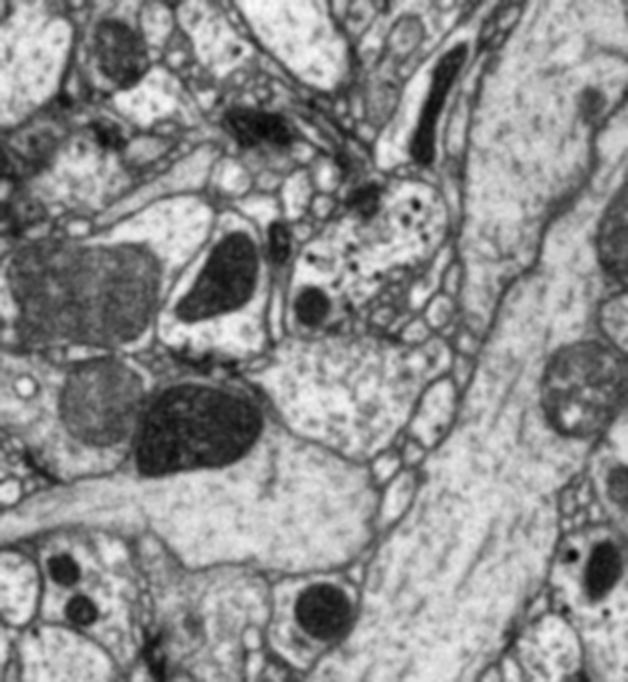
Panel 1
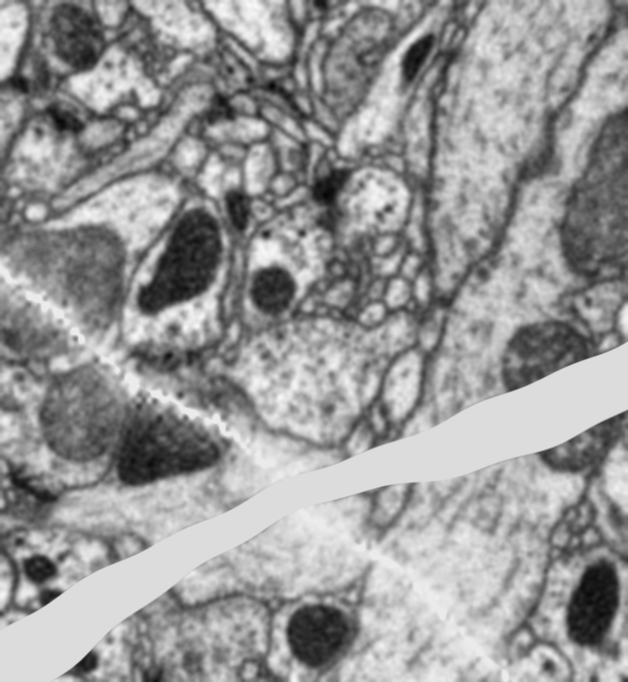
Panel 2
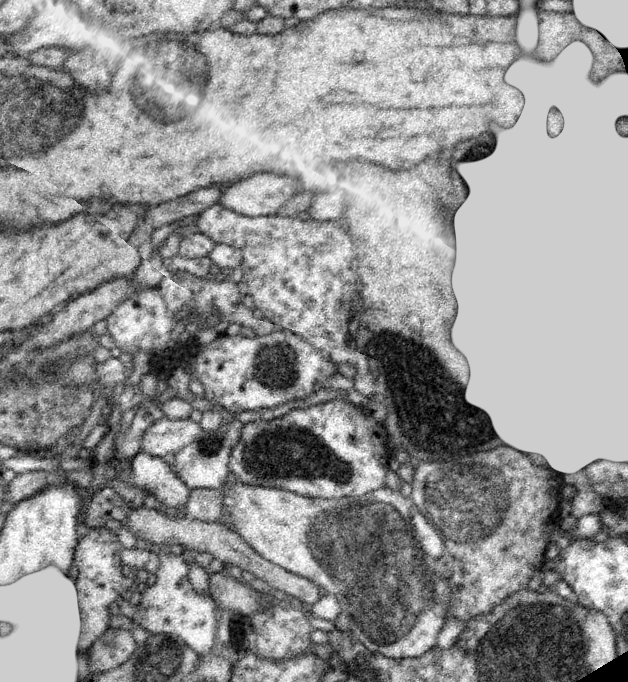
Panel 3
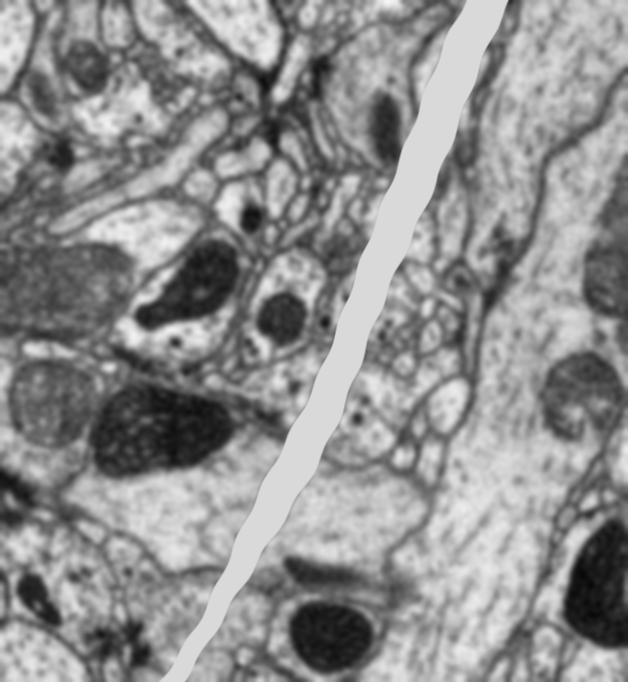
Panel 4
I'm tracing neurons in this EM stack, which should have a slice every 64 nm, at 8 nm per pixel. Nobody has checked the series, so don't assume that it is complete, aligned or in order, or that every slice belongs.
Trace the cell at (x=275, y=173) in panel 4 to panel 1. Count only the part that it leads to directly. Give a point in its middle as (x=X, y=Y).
(x=297, y=193)

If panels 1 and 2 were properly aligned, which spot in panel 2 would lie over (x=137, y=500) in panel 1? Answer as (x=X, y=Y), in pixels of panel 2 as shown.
(x=118, y=506)

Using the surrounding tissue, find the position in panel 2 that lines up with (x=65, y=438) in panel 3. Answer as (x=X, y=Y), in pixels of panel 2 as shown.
(x=320, y=77)

